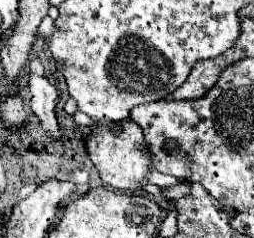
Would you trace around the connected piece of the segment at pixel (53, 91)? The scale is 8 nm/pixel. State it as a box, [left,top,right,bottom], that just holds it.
[29,72,59,130]

